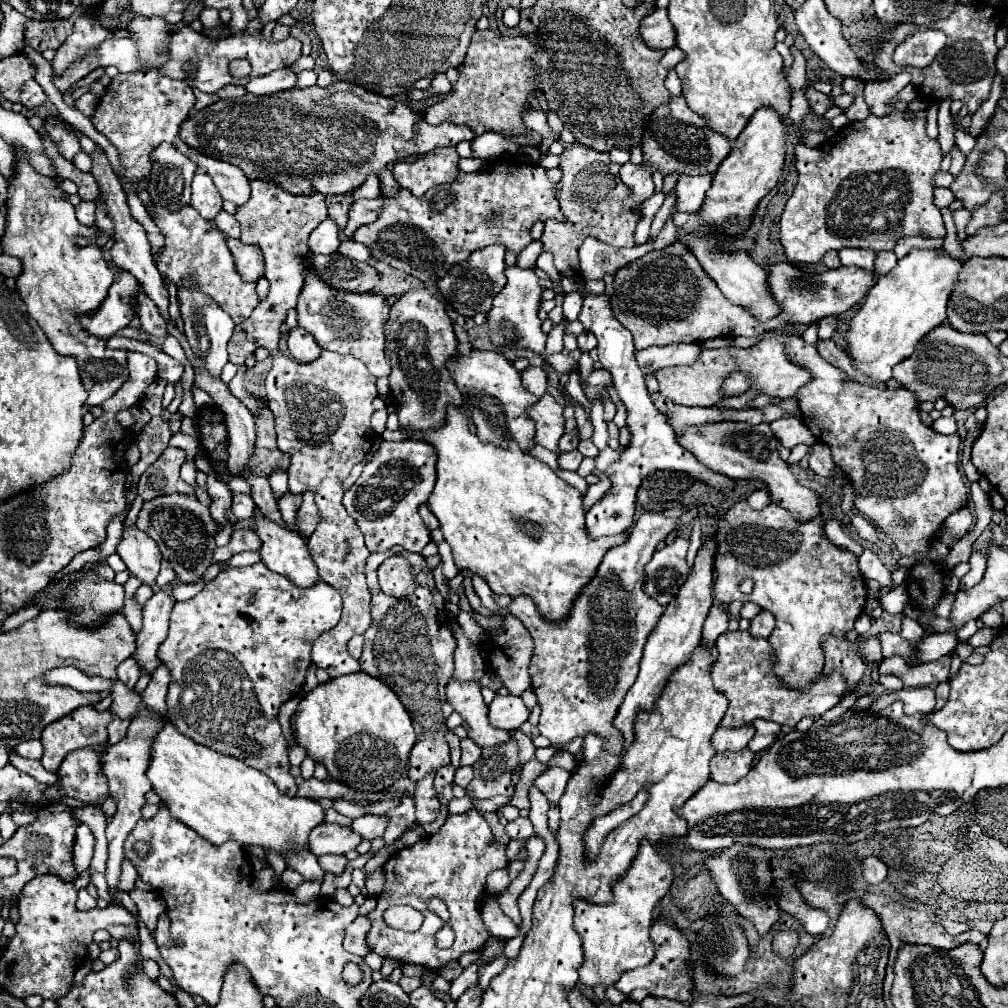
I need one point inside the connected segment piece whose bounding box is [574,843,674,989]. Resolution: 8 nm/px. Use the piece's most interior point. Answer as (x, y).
(616, 938)

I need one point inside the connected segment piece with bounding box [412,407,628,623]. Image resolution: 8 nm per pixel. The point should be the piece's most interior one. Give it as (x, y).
(509, 518)

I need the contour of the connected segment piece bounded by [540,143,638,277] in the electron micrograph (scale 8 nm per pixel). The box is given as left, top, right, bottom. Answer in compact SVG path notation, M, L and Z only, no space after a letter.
M574 143L560 155L558 167L562 169L558 201L560 211L564 213L564 221L544 221L544 233L540 241L544 251L552 253L558 273L562 277L576 277L580 275L578 249L586 237L594 237L612 247L634 247L634 227L638 219L632 219L632 215L620 207L624 195L628 195L628 189L624 183L620 183L620 165L612 163L608 153L598 153L590 147Z

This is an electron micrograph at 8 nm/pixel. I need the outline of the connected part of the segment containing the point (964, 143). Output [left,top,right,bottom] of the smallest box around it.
[952,117,976,155]

